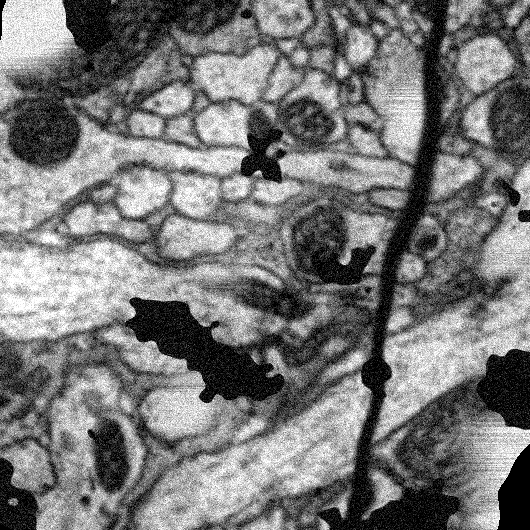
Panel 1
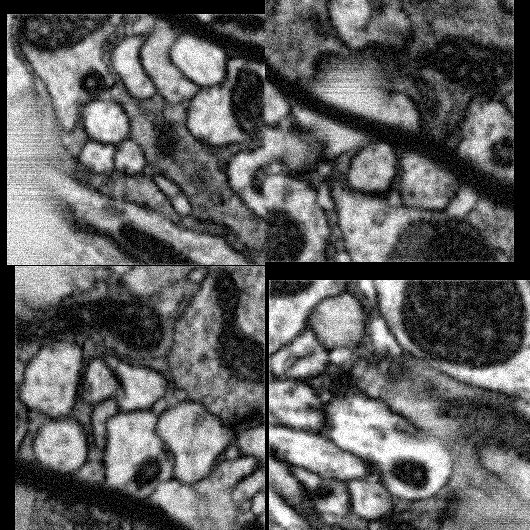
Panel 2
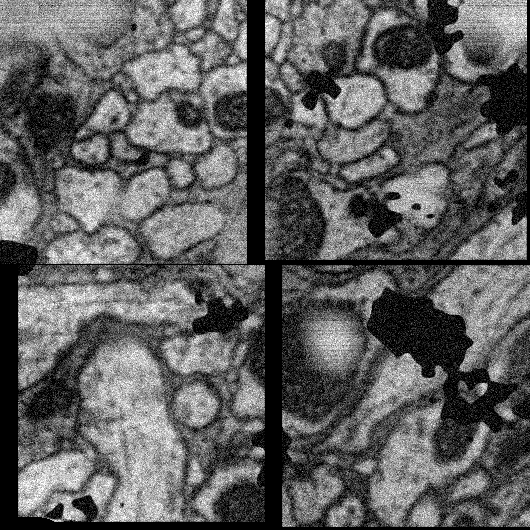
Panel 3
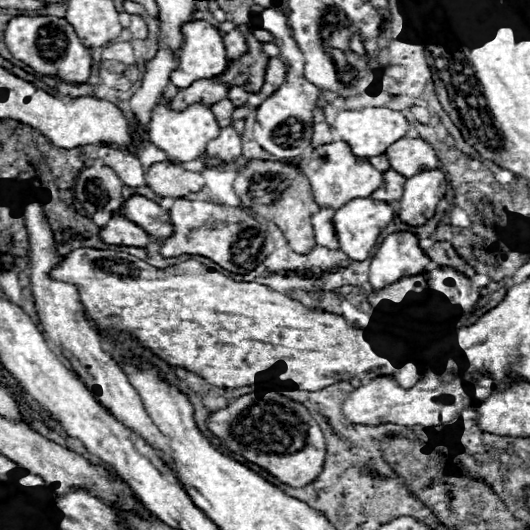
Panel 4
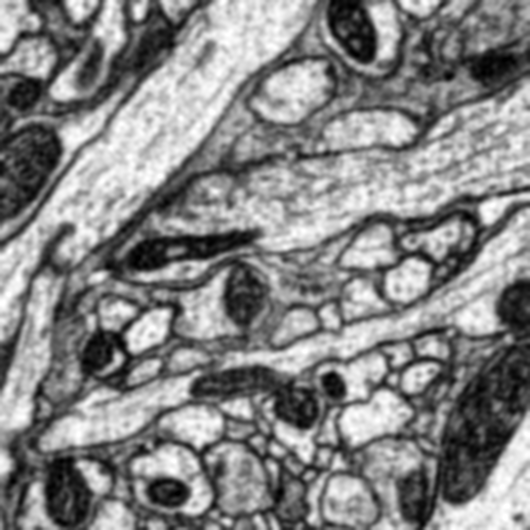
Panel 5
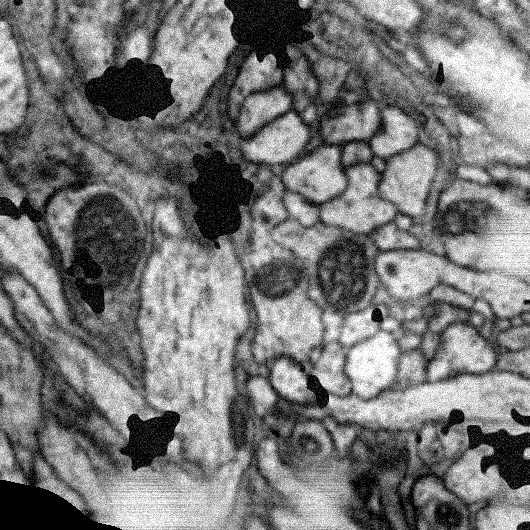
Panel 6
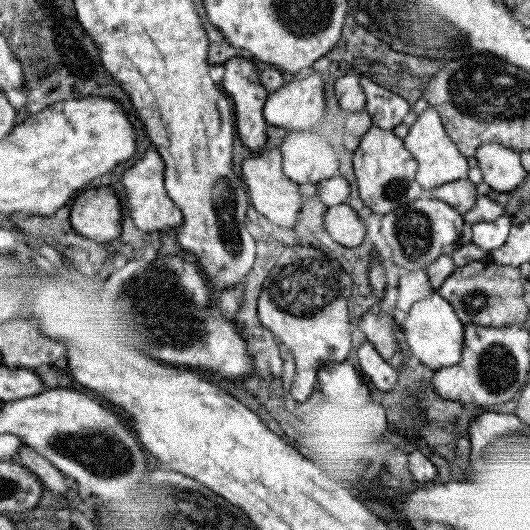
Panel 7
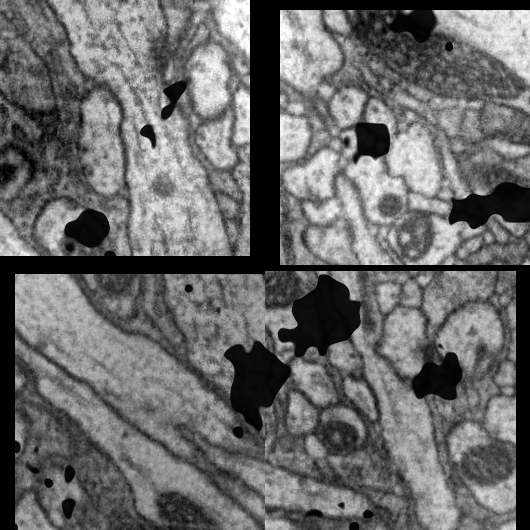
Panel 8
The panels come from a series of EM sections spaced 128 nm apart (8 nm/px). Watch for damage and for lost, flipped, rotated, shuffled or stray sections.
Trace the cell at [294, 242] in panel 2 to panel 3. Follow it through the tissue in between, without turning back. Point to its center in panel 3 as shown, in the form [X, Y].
[249, 504]

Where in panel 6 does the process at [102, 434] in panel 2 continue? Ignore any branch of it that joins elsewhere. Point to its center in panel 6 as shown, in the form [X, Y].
[359, 152]

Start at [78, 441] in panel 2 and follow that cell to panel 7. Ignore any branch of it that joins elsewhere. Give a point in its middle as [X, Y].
[308, 158]

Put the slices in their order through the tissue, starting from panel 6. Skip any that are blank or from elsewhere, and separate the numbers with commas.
6, 4, 8, 5, 1, 7, 3, 2

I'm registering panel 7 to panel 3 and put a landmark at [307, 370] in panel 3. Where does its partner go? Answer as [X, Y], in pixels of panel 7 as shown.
[162, 307]

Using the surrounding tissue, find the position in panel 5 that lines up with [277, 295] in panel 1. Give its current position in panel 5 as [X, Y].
[260, 237]

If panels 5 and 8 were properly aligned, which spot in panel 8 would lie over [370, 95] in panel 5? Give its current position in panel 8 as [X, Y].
[75, 156]

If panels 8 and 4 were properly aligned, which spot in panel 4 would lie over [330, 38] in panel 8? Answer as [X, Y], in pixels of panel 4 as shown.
[497, 198]

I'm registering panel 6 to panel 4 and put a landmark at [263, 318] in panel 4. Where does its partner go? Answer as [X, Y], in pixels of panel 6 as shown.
[212, 257]

